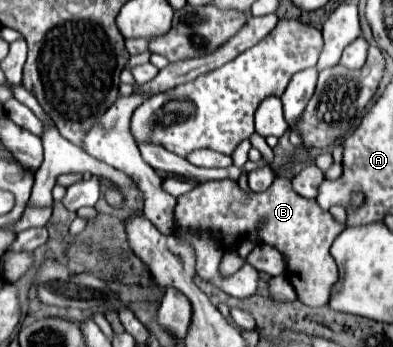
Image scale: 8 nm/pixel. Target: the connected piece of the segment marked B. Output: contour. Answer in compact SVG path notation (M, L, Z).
M276 177L274 183L260 193L246 193L236 181L206 181L192 191L180 195L174 207L174 221L180 229L198 229L208 233L224 251L236 249L250 235L258 235L262 245L280 249L288 265L288 281L292 283L298 301L308 307L328 305L332 285L338 281L338 269L330 255L330 245L346 225L334 221L328 211L322 211L316 199L304 199L294 189L288 177Z

